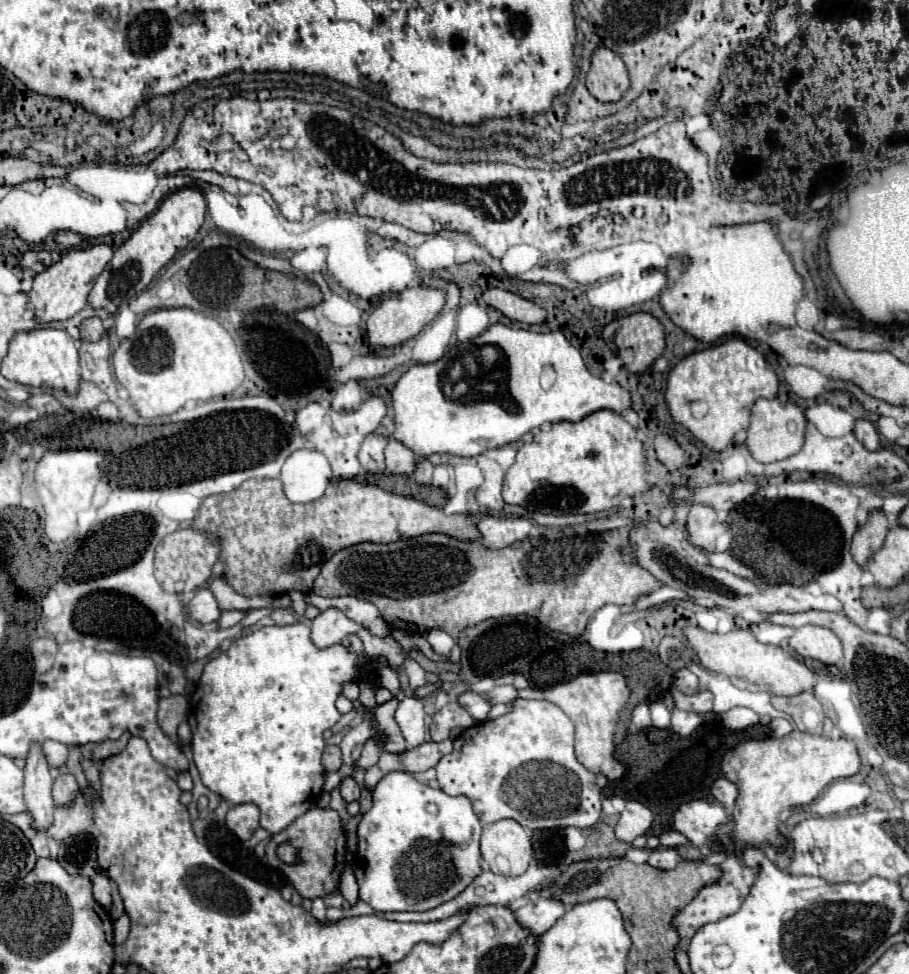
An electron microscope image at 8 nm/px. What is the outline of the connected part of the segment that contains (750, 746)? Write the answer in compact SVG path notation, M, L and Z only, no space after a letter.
M792 731L786 737L770 737L764 741L746 741L742 745L738 745L736 749L728 751L724 755L722 761L722 771L726 777L720 777L714 781L712 785L712 795L726 807L732 807L734 803L734 811L732 817L736 821L736 837L738 841L762 847L762 845L776 845L780 847L784 843L784 837L780 835L780 831L776 831L776 815L788 807L798 807L804 803L812 803L818 793L834 779L842 779L842 777L852 777L860 771L860 753L854 741L848 739L828 739L828 737L820 737L820 735L808 735L802 731Z

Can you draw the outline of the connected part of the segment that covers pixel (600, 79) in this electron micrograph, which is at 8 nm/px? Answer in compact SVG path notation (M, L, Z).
M604 47L596 49L586 75L586 87L598 101L618 101L630 87L622 57Z

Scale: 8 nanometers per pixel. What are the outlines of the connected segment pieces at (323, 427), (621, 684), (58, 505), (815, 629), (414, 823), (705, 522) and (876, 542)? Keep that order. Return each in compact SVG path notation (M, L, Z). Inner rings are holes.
M372 395L354 411L322 409L320 403L308 403L304 409L296 413L296 427L308 439L312 449L328 457L332 471L338 479L352 479L360 473L360 463L356 459L360 443L364 441L366 435L370 435L380 425L382 417L386 417L386 401L378 395Z
M614 671L584 673L568 683L560 683L548 689L522 689L522 699L546 699L558 705L576 725L576 759L594 775L606 775L616 781L624 775L624 765L614 759L614 733L620 719L620 709L630 697L626 677Z
M64 449L48 451L36 467L36 487L46 509L46 537L50 541L64 541L76 531L78 513L92 503L94 489L104 475L104 455L96 449Z
M804 625L796 629L790 645L804 659L816 659L826 665L834 665L842 659L842 643L838 635L828 627Z
M406 771L386 773L374 789L374 801L358 823L358 848L354 868L358 897L374 911L428 911L460 895L480 873L482 825L468 797L450 797L442 789L432 789L416 781Z
M692 505L686 521L686 529L690 533L690 543L694 547L714 551L718 535L726 531L726 523L720 521L718 513L708 505Z
M872 511L868 515L866 523L854 533L854 539L852 539L852 555L858 565L866 565L868 557L882 547L888 527L890 523L884 511Z

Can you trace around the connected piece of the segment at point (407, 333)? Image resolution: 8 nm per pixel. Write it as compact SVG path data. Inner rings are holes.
M408 287L400 293L394 293L386 299L382 299L374 311L368 317L366 323L366 335L372 345L382 345L382 347L394 347L398 343L408 341L410 337L418 335L426 323L430 323L444 307L446 303L446 291L434 289L434 287Z

